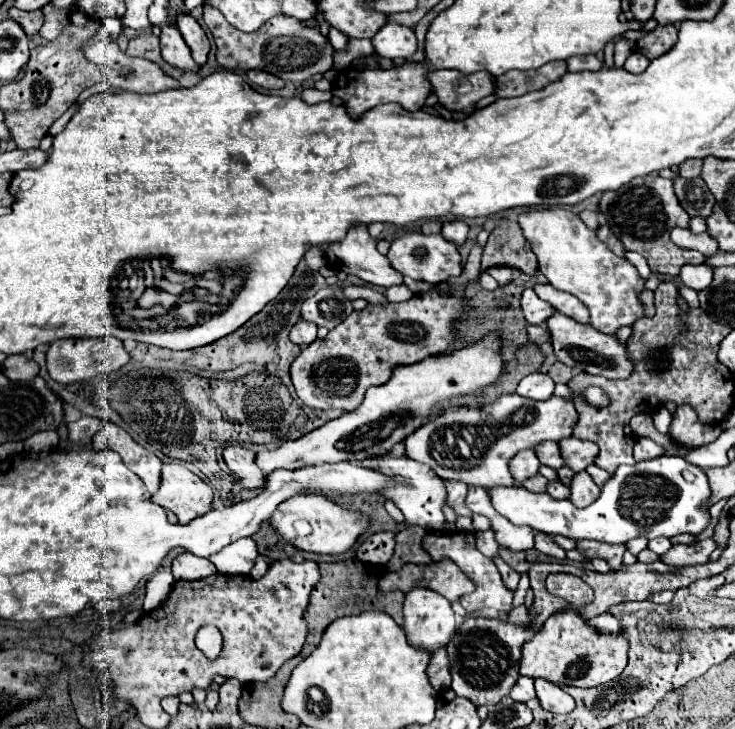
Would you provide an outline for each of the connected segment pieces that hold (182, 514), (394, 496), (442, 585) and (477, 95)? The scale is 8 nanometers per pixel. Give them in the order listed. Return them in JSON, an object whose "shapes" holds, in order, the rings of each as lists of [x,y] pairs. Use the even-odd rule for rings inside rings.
{"shapes":[[[[170,461],[162,467],[162,483],[152,495],[152,501],[174,511],[180,523],[190,523],[190,519],[196,519],[210,509],[212,487],[180,461]]],[[[384,455],[376,467],[380,473],[386,473],[388,477],[406,477],[406,481],[412,479],[412,497],[410,497],[410,485],[394,485],[390,493],[386,493],[386,499],[392,499],[396,507],[404,513],[406,523],[420,525],[428,531],[442,531],[443,524],[446,522],[442,507],[446,502],[446,489],[444,482],[434,471],[425,464],[418,463],[414,459],[408,459],[406,455],[394,457],[394,455]]],[[[444,557],[442,561],[428,563],[428,565],[414,565],[406,563],[400,571],[386,571],[380,579],[382,591],[410,591],[412,587],[428,587],[438,591],[440,595],[448,597],[448,601],[456,601],[466,593],[474,591],[474,581],[462,573],[462,569]]],[[[454,69],[428,73],[428,81],[438,101],[450,111],[474,111],[476,101],[494,93],[494,77],[486,71],[464,75]]]]}

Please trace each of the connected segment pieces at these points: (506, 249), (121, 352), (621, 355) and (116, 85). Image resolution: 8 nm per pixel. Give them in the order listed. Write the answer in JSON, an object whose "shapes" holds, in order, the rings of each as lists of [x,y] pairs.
{"shapes":[[[[502,219],[490,233],[482,251],[482,271],[494,265],[516,267],[524,273],[536,271],[536,255],[532,253],[528,239],[522,235],[518,221]]],[[[96,337],[96,339],[58,339],[50,343],[46,353],[46,367],[54,381],[74,383],[86,381],[96,375],[116,373],[130,361],[130,353],[124,349],[124,343],[116,337]]],[[[558,311],[546,319],[546,325],[550,331],[554,355],[564,365],[582,367],[582,371],[592,375],[602,375],[606,379],[626,379],[632,373],[630,359],[626,357],[626,347],[620,345],[614,335],[606,335],[596,329],[590,329],[590,325],[582,325]]],[[[96,41],[90,47],[84,49],[90,61],[106,69],[106,83],[110,89],[122,89],[122,91],[136,91],[136,93],[154,93],[154,91],[168,91],[168,89],[180,89],[180,81],[166,75],[158,65],[154,65],[148,59],[138,59],[122,53],[114,41]]]]}

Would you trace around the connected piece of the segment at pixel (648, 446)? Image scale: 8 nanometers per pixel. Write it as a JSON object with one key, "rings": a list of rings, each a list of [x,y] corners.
{"rings":[[[638,437],[634,443],[634,459],[644,461],[644,459],[654,459],[658,455],[664,455],[664,449],[656,445],[650,437]]]}

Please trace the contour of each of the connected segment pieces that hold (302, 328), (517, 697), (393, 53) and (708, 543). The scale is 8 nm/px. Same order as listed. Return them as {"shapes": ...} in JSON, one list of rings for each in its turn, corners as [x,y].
{"shapes":[[[[298,321],[294,325],[294,329],[290,331],[290,341],[296,343],[296,345],[300,345],[300,347],[310,345],[314,339],[316,339],[316,325],[314,323]]],[[[524,675],[518,677],[516,685],[514,685],[512,691],[510,691],[510,697],[512,697],[514,701],[522,701],[522,703],[534,699],[534,697],[536,697],[536,693],[534,693],[534,681],[532,681],[530,677],[524,677]]],[[[394,23],[384,25],[372,37],[372,43],[380,57],[394,59],[394,61],[398,61],[400,57],[412,57],[414,51],[418,49],[414,31],[410,27],[402,27],[402,25],[394,25]]],[[[712,538],[692,543],[692,545],[674,545],[668,553],[664,553],[660,559],[668,565],[696,565],[696,563],[707,563],[711,553],[717,545]]]]}

